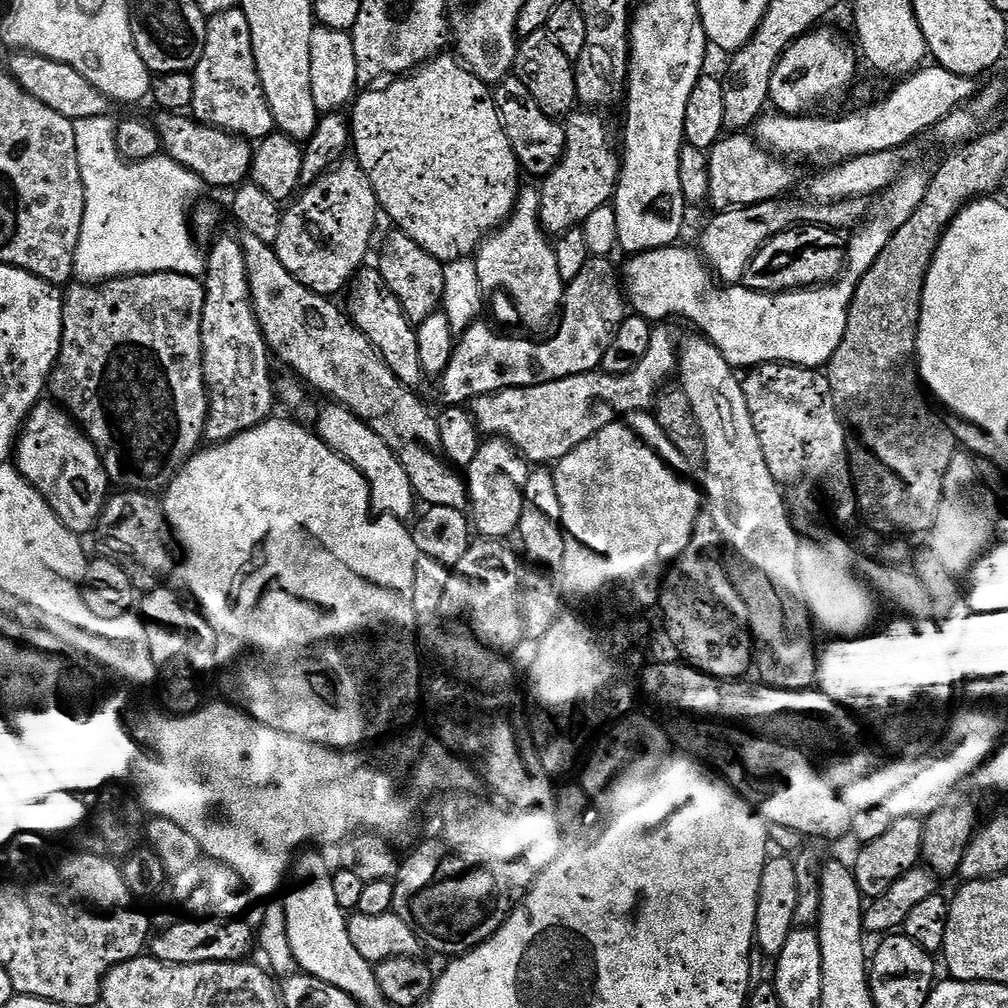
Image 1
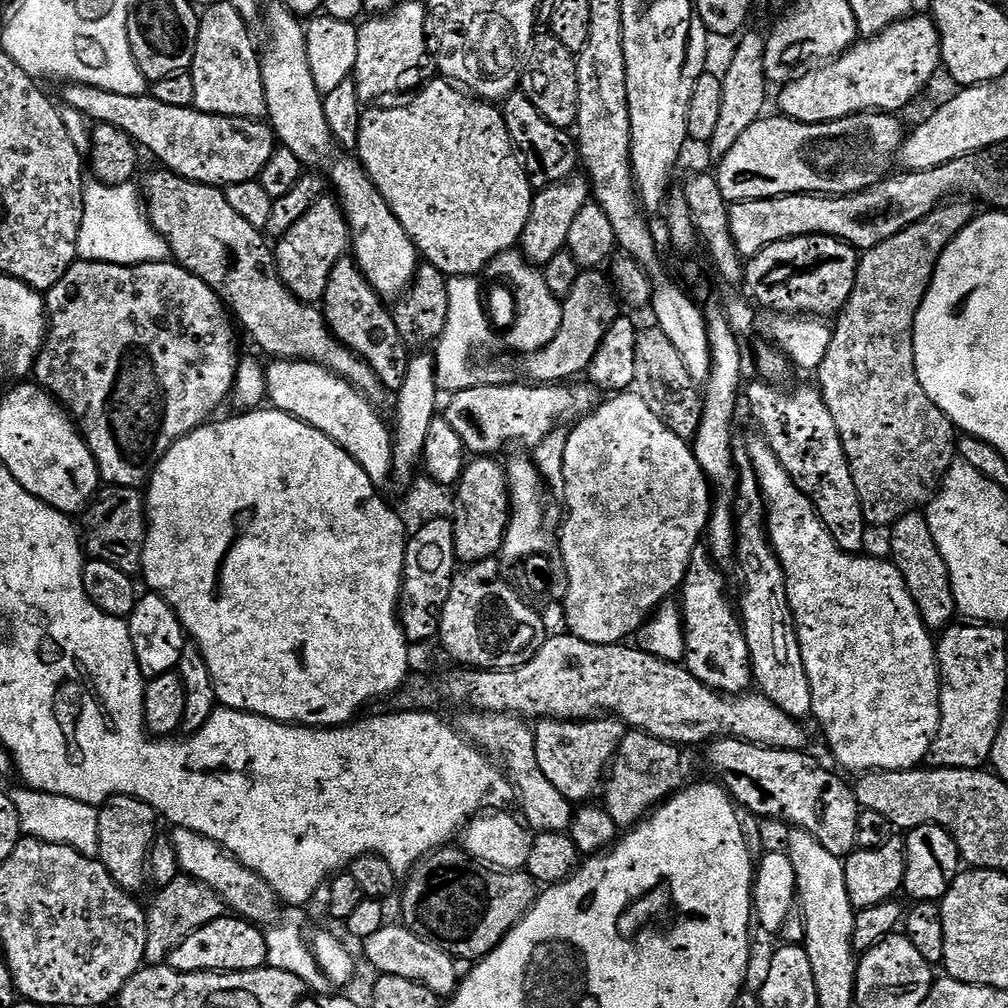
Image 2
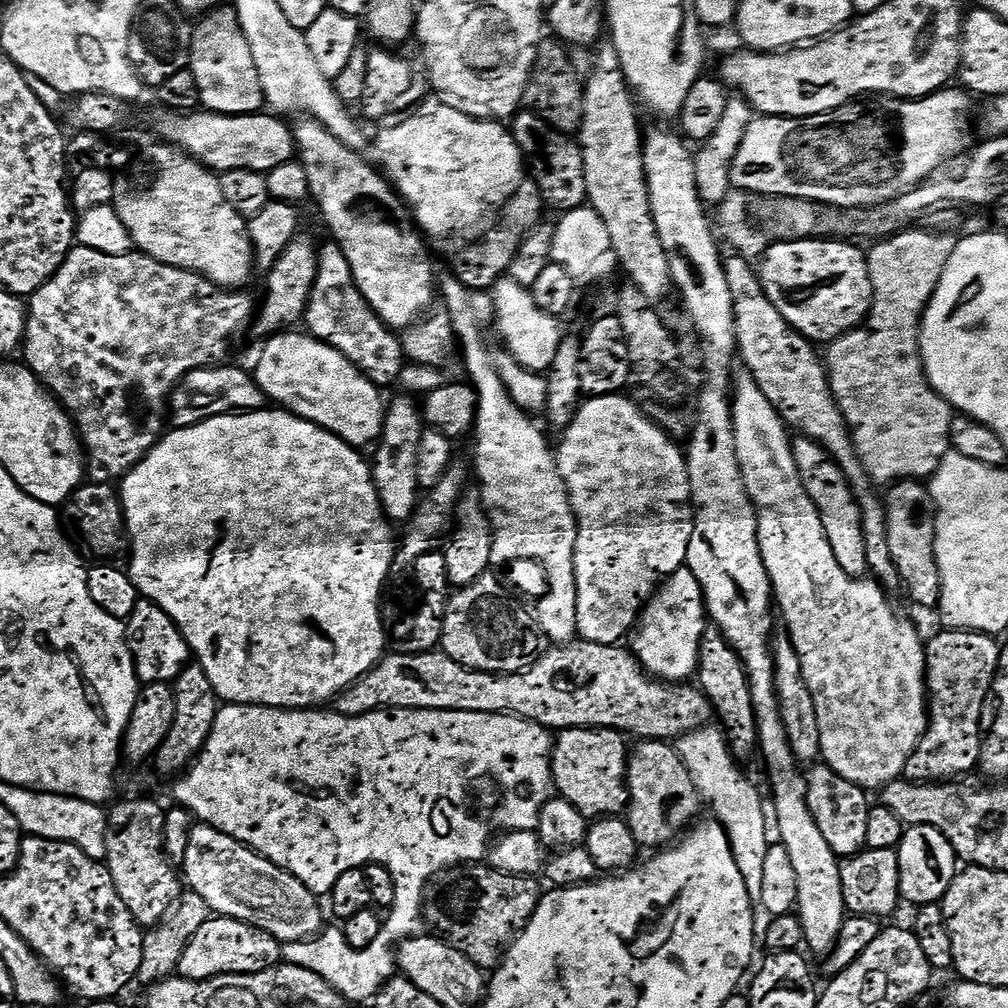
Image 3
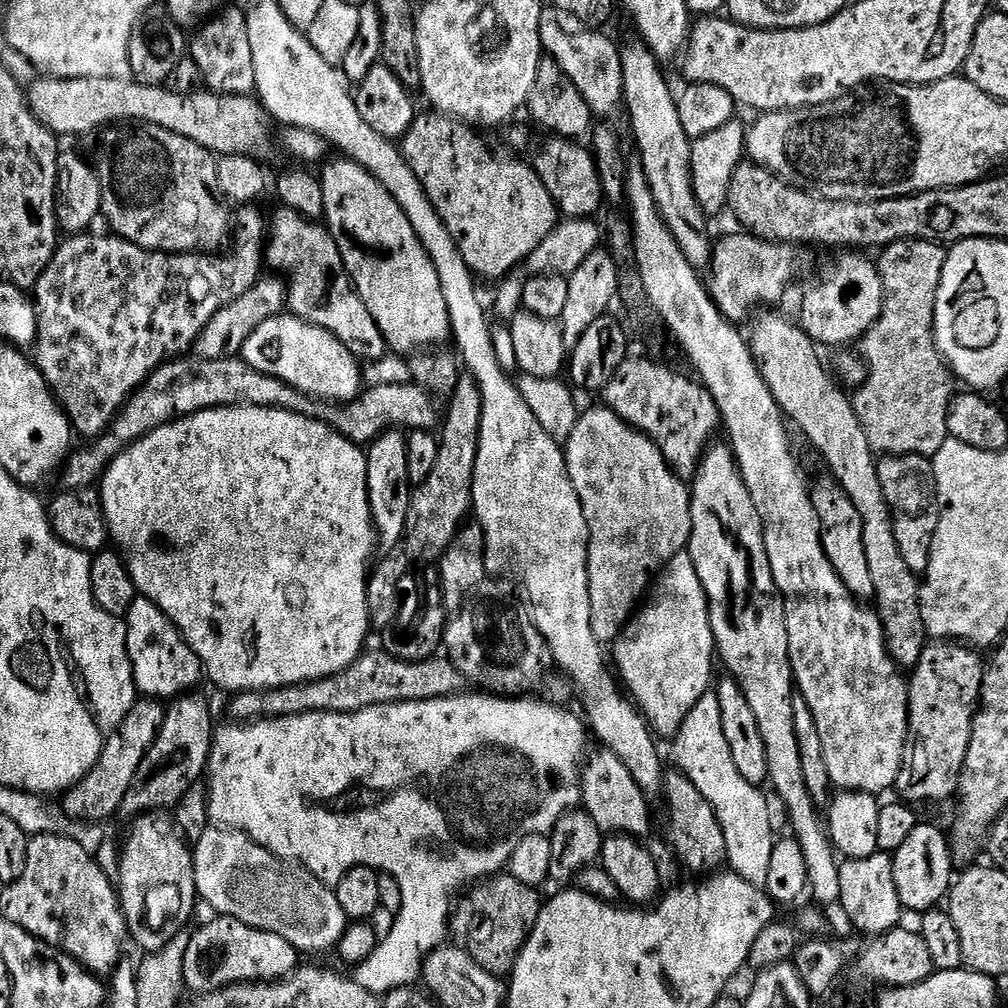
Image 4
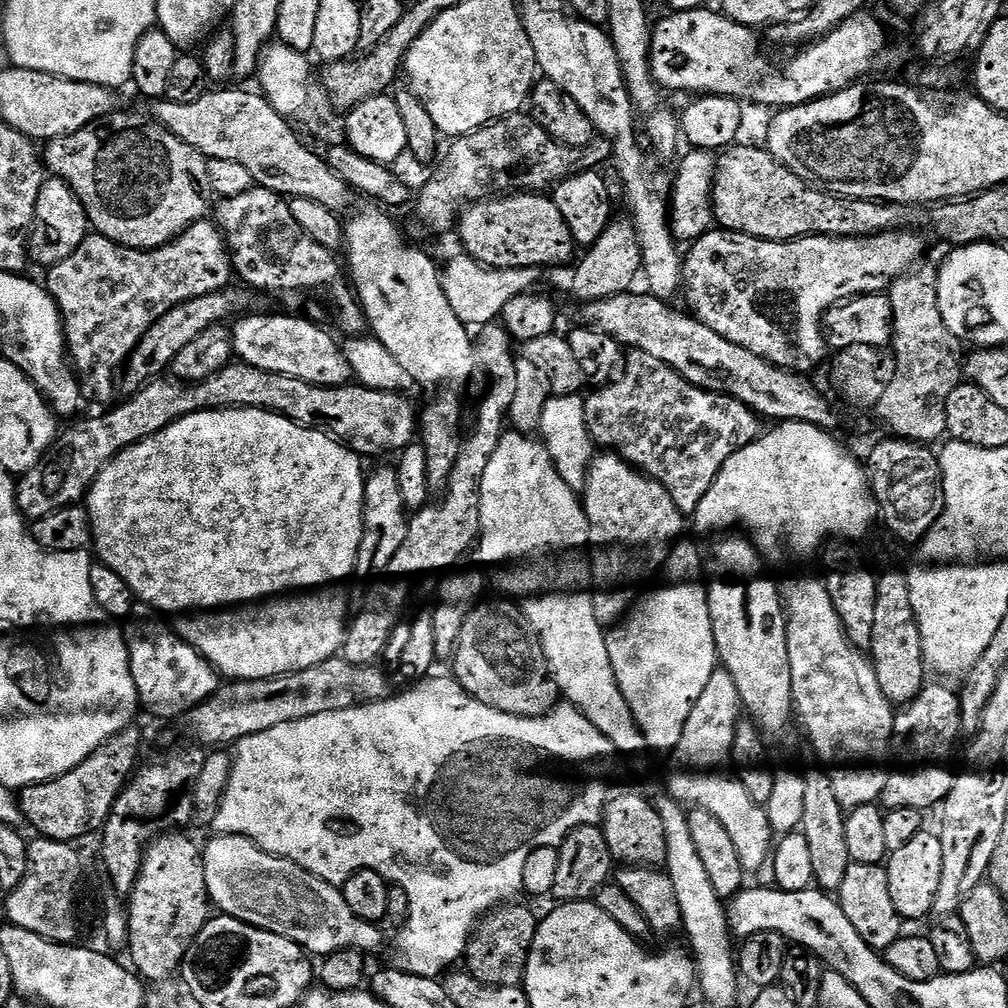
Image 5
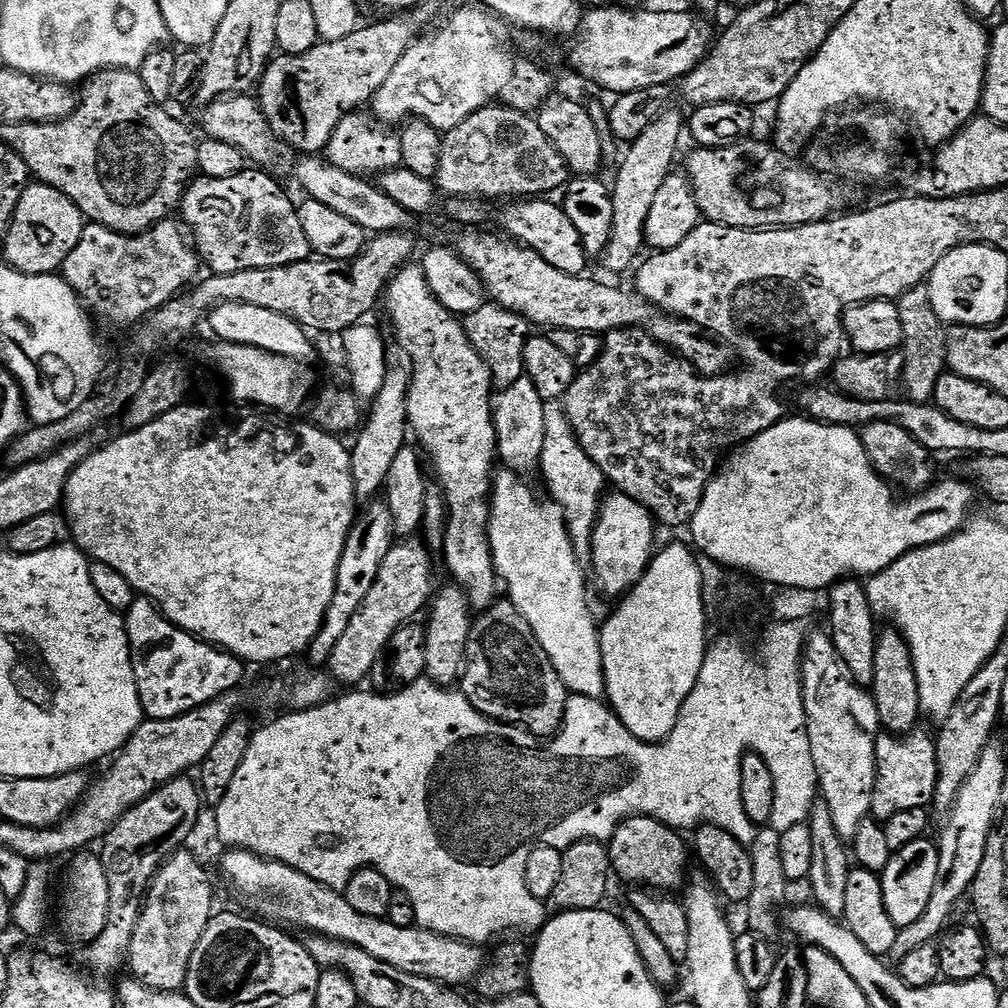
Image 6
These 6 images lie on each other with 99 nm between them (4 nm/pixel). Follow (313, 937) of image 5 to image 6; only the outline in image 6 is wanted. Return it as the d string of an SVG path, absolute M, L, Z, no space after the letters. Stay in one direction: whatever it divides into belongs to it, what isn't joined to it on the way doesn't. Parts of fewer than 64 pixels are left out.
M228 850L224 856L224 876L232 883L232 888L249 904L256 908L255 915L280 926L293 924L296 928L305 928L308 934L329 936L332 940L341 940L347 944L374 954L406 974L434 980L441 986L471 985L486 967L485 949L466 940L455 940L452 936L443 936L419 926L403 928L394 926L386 918L370 918L358 914L350 902L337 889L326 888L314 882L297 868L286 866L277 860L265 860L247 850Z

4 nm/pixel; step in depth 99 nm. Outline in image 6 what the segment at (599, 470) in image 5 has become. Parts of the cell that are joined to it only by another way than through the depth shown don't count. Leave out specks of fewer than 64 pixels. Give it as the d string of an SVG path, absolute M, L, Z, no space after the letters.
M619 494L605 495L600 506L600 516L596 520L596 529L592 532L590 561L592 572L606 595L623 597L644 576L657 547L656 528L658 524L652 513L634 502L634 498Z

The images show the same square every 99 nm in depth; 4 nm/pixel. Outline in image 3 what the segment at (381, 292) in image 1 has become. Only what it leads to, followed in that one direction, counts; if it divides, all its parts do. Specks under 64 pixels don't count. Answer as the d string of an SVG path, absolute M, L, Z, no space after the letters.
M321 243L316 254L316 277L304 311L303 327L307 335L334 346L334 350L341 352L370 382L378 386L395 385L406 367L399 335L378 318L354 284L346 254L342 254L336 243L327 243Z

